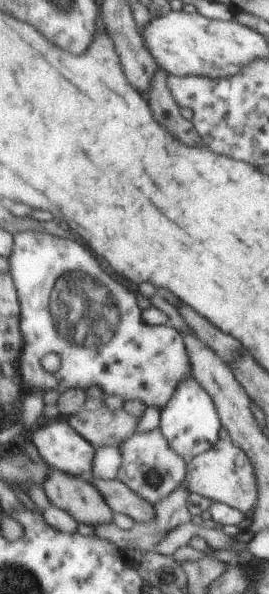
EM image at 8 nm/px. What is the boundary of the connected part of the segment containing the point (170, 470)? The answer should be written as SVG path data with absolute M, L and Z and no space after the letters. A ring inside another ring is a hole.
M159 427L150 432L131 435L119 444L119 449L122 463L115 475L116 479L125 482L149 504L162 501L173 489L178 489L184 483L189 461L184 461L184 458L168 445L168 440Z

